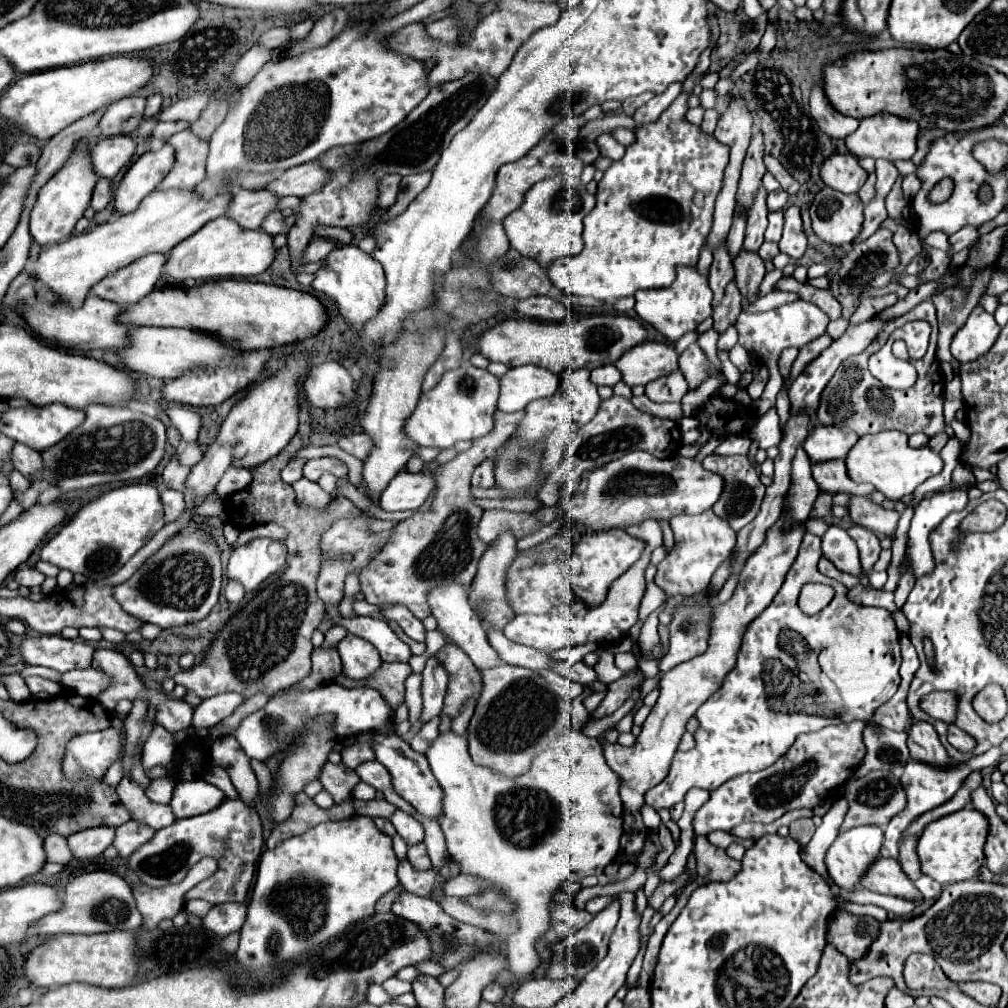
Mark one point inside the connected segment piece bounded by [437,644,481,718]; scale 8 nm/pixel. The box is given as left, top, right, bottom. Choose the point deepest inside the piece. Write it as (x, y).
(465, 682)

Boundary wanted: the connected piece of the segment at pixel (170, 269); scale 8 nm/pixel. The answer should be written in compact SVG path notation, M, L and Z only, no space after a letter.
M221 216L207 222L193 236L179 242L169 250L165 272L173 280L223 280L223 278L249 278L265 272L275 258L273 236L263 230L243 230L235 220Z

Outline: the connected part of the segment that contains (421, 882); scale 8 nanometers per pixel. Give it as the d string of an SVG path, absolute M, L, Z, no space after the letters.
M403 858L399 862L399 882L403 884L405 890L409 890L411 894L417 894L417 896L431 896L433 894L433 886L435 884L445 884L447 880L433 868L429 870L415 870L407 858Z

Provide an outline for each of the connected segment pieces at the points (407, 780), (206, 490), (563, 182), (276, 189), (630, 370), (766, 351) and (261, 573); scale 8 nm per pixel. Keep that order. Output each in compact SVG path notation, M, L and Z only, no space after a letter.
M377 736L373 740L373 750L377 754L377 760L389 770L389 774L393 778L395 792L401 794L421 816L425 816L425 818L439 818L441 806L443 806L443 790L441 790L439 782L435 782L435 776L431 774L431 768L427 766L425 754L415 752L399 736Z
M213 442L205 452L203 460L191 468L191 474L187 478L187 490L191 490L195 498L209 496L211 492L215 492L217 482L221 480L221 476L229 466L231 466L231 450L227 446Z
M557 174L555 178L545 178L533 184L523 196L523 204L507 214L503 220L505 234L511 246L527 258L535 258L539 264L547 266L553 260L583 250L583 218L595 206L595 196L587 192L587 186L581 178L567 178Z
M309 162L285 170L279 178L275 178L275 182L271 182L271 186L267 186L267 190L277 198L281 196L303 198L305 194L317 192L319 186L323 186L327 180L329 180L329 172L321 168L317 162Z
M643 342L631 350L627 350L615 366L621 370L623 380L629 386L647 384L655 378L667 376L677 370L679 354L673 344L667 342Z
M795 300L791 304L783 304L763 314L741 312L735 326L739 330L739 344L745 346L751 356L765 360L765 366L773 370L777 368L777 360L785 348L791 348L791 346L801 348L809 344L811 340L819 338L825 332L827 324L829 324L829 318L827 314L823 314L823 310L819 310L815 304L809 304L805 300Z
M255 538L237 546L229 558L229 580L239 580L247 594L259 590L259 584L285 566L287 546L271 538Z

